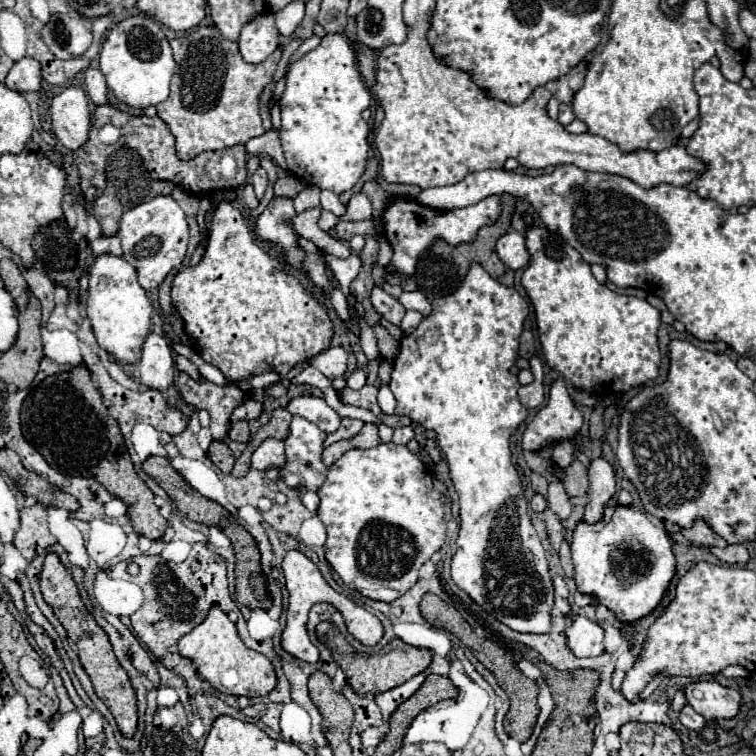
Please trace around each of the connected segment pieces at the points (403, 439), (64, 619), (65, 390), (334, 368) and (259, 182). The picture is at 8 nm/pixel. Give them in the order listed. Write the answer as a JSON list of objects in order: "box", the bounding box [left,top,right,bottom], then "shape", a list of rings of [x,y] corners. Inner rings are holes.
[{"box":[392,427,414,445],"shape":[[[398,427],[398,429],[394,429],[392,441],[394,441],[394,443],[400,443],[400,445],[406,445],[412,437],[414,437],[412,427]]]},{"box":[40,553,136,737],"shape":[[[48,553],[44,567],[42,567],[42,575],[40,575],[40,589],[42,595],[46,599],[46,603],[52,607],[54,615],[60,619],[60,623],[64,625],[68,637],[78,645],[78,657],[82,667],[86,669],[86,673],[90,675],[94,689],[98,693],[98,697],[108,705],[108,709],[112,711],[122,735],[132,737],[136,731],[136,693],[134,687],[128,679],[128,673],[124,671],[124,667],[118,663],[112,645],[108,641],[106,631],[94,621],[94,617],[88,613],[88,609],[84,607],[78,587],[74,583],[74,577],[70,575],[70,571],[60,563],[60,557],[56,553]]]},{"box":[22,365,168,539],"shape":[[[78,365],[66,373],[50,375],[40,383],[40,387],[36,385],[30,389],[30,393],[22,405],[22,433],[38,451],[42,447],[40,453],[44,455],[44,459],[60,473],[66,473],[72,477],[94,477],[96,481],[100,481],[106,487],[108,493],[120,497],[128,505],[128,515],[132,519],[134,529],[140,535],[148,537],[148,539],[160,539],[164,535],[164,531],[168,529],[168,519],[164,519],[160,515],[160,509],[154,505],[154,493],[138,477],[134,463],[130,459],[128,447],[124,443],[124,437],[120,433],[118,421],[114,417],[110,417],[106,405],[102,403],[98,389],[92,383],[90,371],[84,365]]]},{"box":[308,347,348,379],"shape":[[[330,347],[318,357],[310,359],[308,365],[322,371],[328,379],[334,379],[334,377],[346,375],[346,359],[348,359],[348,353],[344,351],[344,347]]]},{"box":[252,167,268,199],"shape":[[[262,167],[252,175],[252,185],[254,185],[256,197],[262,199],[262,197],[264,197],[264,191],[266,191],[266,187],[268,187],[268,177],[266,177],[266,171],[264,171]]]}]

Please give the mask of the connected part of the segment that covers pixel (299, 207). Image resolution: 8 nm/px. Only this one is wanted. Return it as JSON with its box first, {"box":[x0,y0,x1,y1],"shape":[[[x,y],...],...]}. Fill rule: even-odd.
{"box":[294,185,320,213],"shape":[[[308,185],[302,193],[298,193],[294,197],[296,213],[302,213],[302,211],[312,209],[312,207],[318,207],[318,203],[320,203],[320,189],[316,185]]]}

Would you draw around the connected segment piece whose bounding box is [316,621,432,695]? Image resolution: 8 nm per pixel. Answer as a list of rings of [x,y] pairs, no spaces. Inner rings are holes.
[[[322,621],[316,627],[316,635],[318,639],[332,651],[334,661],[344,669],[348,683],[352,685],[352,689],[360,695],[366,693],[382,693],[388,691],[392,687],[398,687],[402,683],[406,683],[408,679],[412,679],[414,675],[422,673],[430,663],[432,663],[432,653],[428,649],[420,649],[420,647],[412,647],[406,645],[402,639],[392,639],[388,645],[384,645],[378,653],[358,653],[354,651],[354,647],[344,639],[344,635],[336,629],[336,625],[332,621]]]

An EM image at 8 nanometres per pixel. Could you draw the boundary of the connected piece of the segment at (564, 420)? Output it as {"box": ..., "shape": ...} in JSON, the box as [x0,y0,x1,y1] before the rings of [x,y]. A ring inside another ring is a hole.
{"box":[522,379,582,451],"shape":[[[558,379],[550,387],[548,403],[536,413],[534,421],[526,427],[522,435],[522,447],[528,451],[538,451],[554,441],[566,441],[582,427],[582,413],[576,409],[568,395],[564,379]]]}

